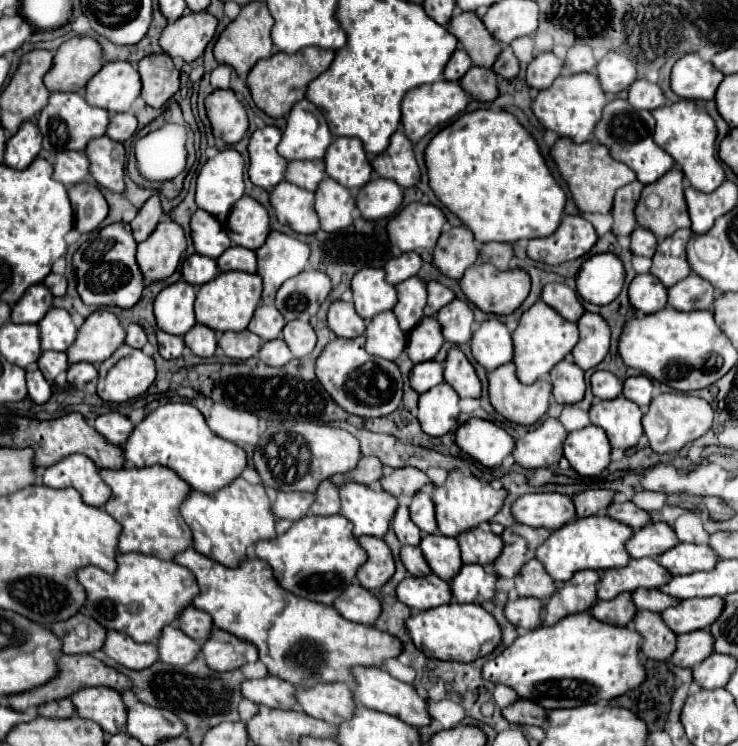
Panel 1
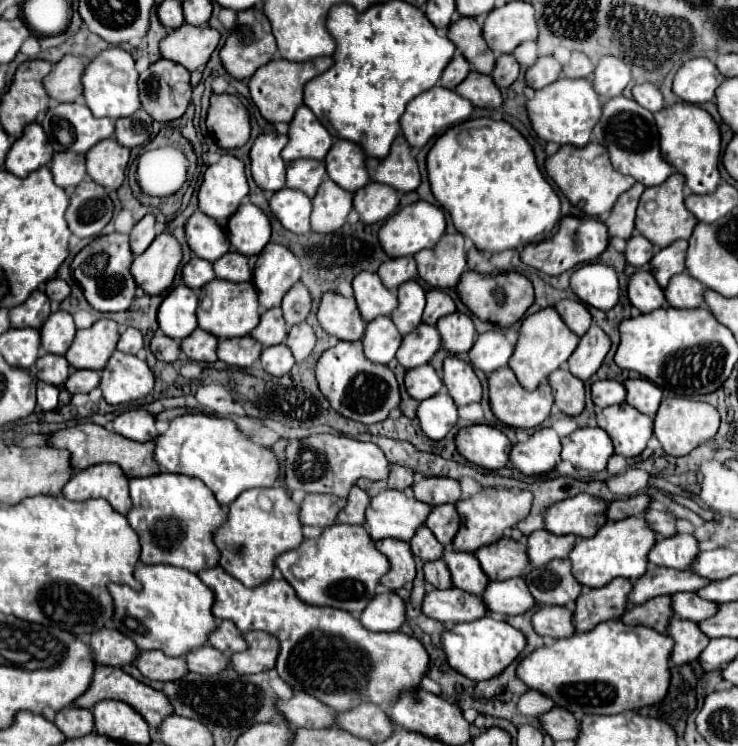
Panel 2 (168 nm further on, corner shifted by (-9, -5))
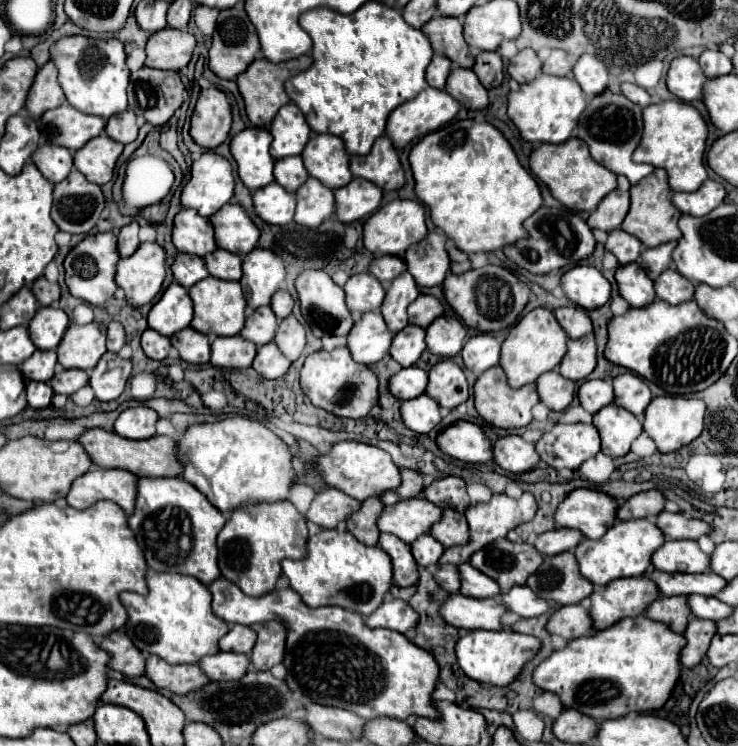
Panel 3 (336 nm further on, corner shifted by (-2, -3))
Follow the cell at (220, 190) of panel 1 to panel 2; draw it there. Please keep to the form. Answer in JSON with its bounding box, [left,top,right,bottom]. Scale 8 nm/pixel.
[198,155,248,223]

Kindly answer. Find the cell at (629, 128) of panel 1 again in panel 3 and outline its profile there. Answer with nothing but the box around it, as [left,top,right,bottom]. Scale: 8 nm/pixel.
[577,91,653,183]

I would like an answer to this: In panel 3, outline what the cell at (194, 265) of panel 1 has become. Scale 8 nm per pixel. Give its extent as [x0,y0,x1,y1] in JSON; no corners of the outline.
[171,253,209,289]

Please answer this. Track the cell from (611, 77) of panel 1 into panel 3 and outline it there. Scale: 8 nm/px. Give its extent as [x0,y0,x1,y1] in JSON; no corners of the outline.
[573,55,609,99]

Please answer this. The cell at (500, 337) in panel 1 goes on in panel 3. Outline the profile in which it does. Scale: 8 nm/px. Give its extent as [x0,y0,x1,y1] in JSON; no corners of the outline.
[461,333,501,375]

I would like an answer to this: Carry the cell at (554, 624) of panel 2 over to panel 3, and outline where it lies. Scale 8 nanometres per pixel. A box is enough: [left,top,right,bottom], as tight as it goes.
[547,605,597,639]

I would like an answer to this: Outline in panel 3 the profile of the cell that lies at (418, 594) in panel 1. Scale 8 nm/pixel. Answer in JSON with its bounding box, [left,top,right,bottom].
[441,595,509,631]

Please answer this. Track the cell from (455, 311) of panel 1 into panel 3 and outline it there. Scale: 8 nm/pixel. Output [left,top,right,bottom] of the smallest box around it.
[427,315,467,357]

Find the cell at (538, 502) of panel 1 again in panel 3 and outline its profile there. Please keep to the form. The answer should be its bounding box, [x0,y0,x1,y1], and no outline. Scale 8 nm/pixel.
[555,489,617,539]

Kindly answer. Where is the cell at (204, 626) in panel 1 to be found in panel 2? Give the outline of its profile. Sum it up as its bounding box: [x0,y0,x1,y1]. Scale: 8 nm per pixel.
[208,621,246,655]

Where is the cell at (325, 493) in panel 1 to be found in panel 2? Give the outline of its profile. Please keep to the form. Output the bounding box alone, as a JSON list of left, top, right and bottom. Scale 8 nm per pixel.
[338,485,370,525]

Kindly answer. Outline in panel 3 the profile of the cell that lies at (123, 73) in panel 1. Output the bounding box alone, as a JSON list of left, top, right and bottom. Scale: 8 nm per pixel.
[49,35,129,119]

